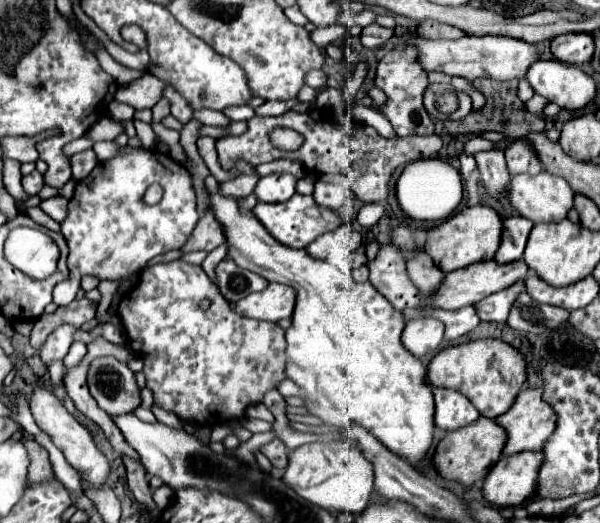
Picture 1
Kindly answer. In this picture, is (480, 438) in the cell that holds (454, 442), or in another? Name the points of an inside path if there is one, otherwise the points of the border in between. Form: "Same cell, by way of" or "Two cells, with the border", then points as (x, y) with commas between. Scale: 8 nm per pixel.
Same cell, by way of (470, 434)

